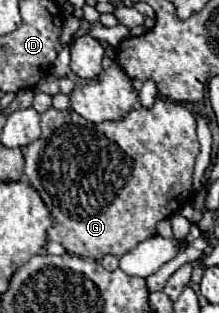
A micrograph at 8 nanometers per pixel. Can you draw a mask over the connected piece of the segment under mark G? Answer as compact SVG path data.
M160 95L156 97L156 101L154 101L154 105L150 109L138 105L138 107L132 107L124 117L120 117L116 121L104 121L104 123L86 121L74 109L58 111L58 109L50 107L46 113L42 113L42 135L36 141L28 143L22 149L22 153L24 153L24 159L26 159L26 169L24 169L26 179L32 183L32 187L36 187L36 191L40 191L44 203L48 203L48 207L52 211L52 217L56 221L56 225L48 231L50 241L58 241L72 255L90 257L94 261L102 261L106 255L114 255L114 257L120 259L122 255L130 253L142 241L146 241L146 239L150 239L150 237L156 235L156 225L162 219L174 217L184 205L192 203L192 199L196 195L194 185L192 185L192 177L194 177L194 163L196 163L198 153L200 153L200 143L198 143L198 137L196 137L196 119L194 119L194 113L184 103L176 103L176 101L164 99Z

